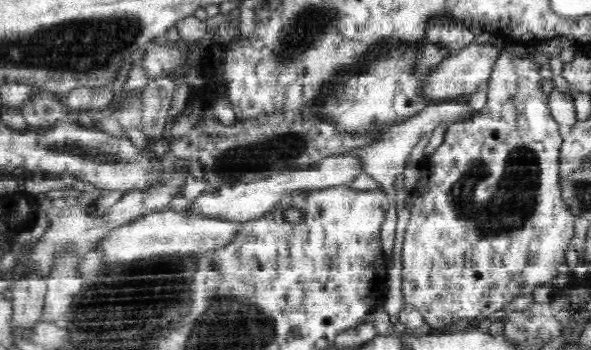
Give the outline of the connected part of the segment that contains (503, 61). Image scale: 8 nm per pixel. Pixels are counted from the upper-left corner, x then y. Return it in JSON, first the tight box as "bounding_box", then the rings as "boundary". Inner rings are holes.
{"bounding_box":[401,46,575,328],"boundary":[[[506,46],[499,52],[489,81],[485,85],[487,104],[467,120],[447,125],[442,144],[432,155],[425,156],[419,161],[418,169],[422,173],[422,181],[426,183],[416,185],[416,197],[413,197],[410,209],[411,217],[401,253],[404,266],[402,292],[405,303],[418,309],[432,328],[440,328],[457,321],[482,321],[482,318],[492,315],[494,311],[502,310],[514,297],[530,295],[538,285],[550,284],[559,274],[558,267],[566,262],[566,249],[572,246],[574,237],[575,216],[564,205],[561,190],[558,188],[559,151],[563,142],[564,128],[552,117],[548,103],[548,86],[544,83],[539,69],[540,65],[530,56],[518,58]]]}

